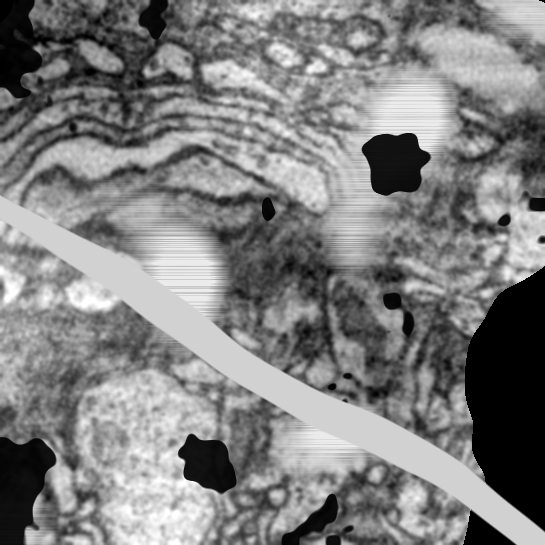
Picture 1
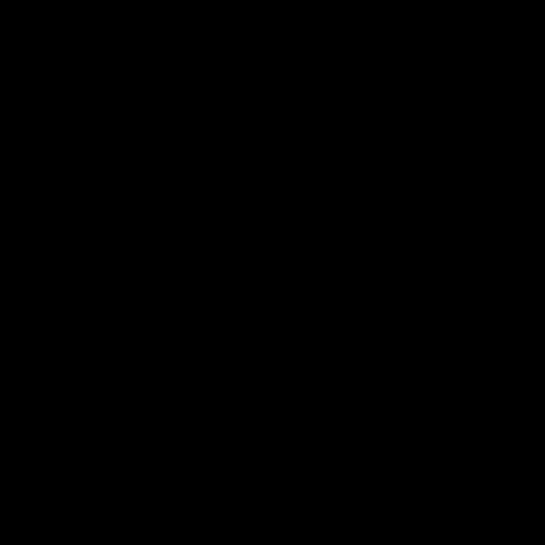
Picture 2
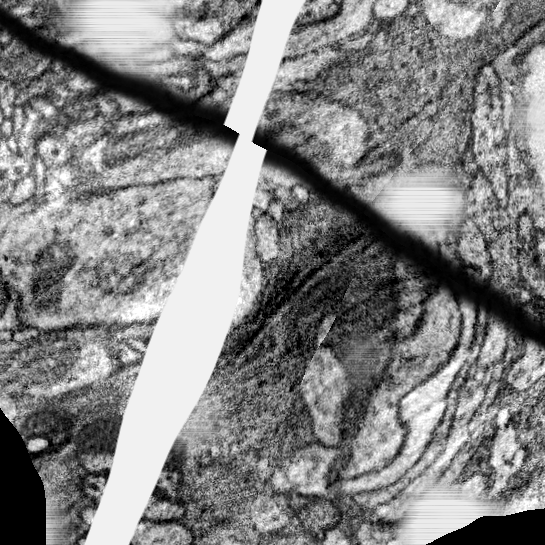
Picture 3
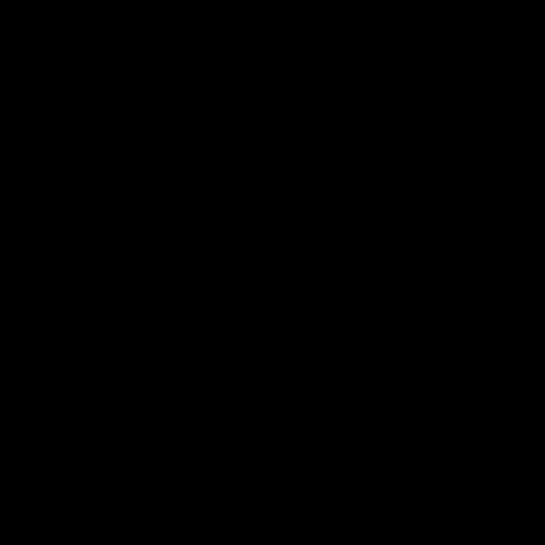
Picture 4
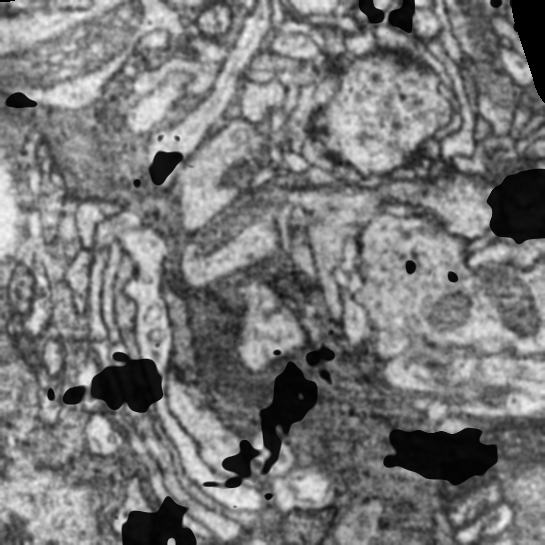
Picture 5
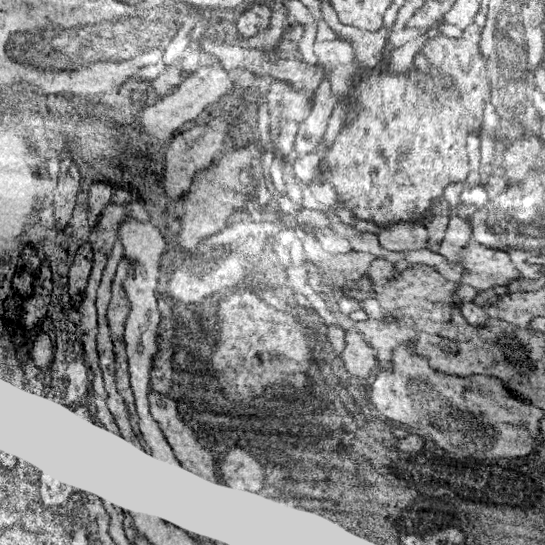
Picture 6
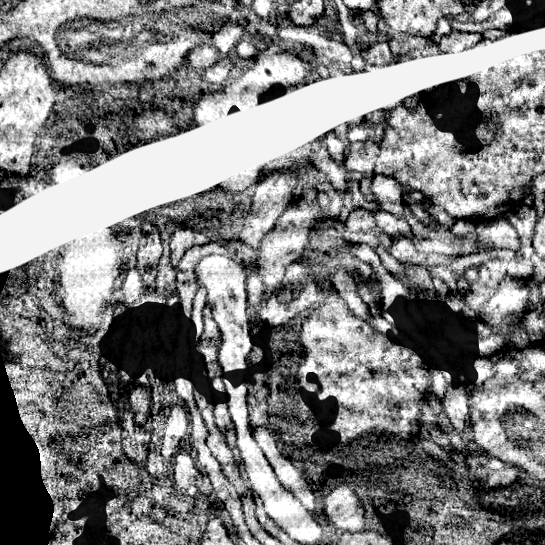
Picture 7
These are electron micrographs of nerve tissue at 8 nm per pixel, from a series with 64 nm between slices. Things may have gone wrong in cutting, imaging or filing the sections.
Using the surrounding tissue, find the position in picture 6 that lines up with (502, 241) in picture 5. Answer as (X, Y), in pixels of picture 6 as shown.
(504, 293)

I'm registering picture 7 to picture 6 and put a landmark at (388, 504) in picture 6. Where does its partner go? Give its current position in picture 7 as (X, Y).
(494, 535)

